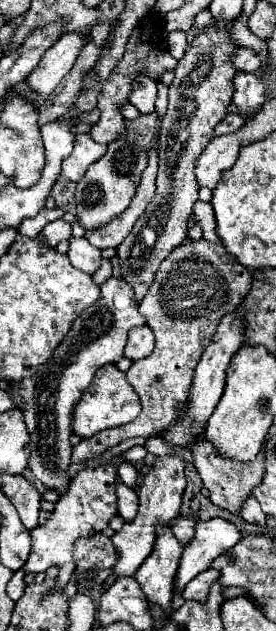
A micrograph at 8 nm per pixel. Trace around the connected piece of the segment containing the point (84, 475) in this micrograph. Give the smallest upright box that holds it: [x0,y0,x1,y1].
[23,456,125,586]

